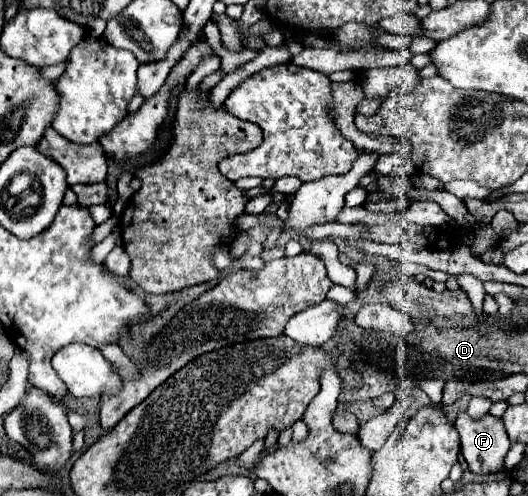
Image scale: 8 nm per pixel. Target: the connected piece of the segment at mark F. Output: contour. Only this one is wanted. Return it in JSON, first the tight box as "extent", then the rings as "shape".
{"extent":[455,410,509,474],"shape":[[[461,410],[457,414],[455,428],[461,436],[463,458],[473,472],[487,474],[503,470],[503,460],[509,452],[509,436],[501,418],[493,414],[471,418]]]}

